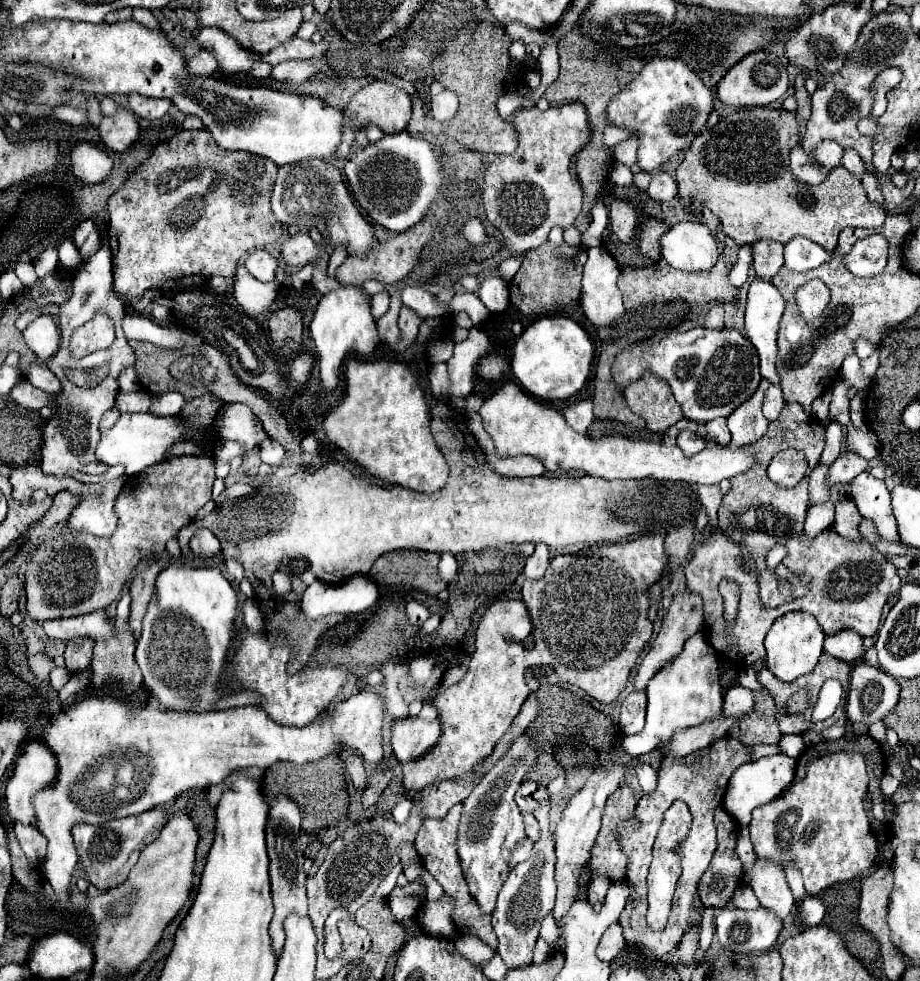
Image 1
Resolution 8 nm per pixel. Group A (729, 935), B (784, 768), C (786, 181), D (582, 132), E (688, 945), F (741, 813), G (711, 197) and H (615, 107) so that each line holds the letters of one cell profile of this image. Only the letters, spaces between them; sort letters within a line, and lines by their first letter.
A
B F
C G
D
E
H

